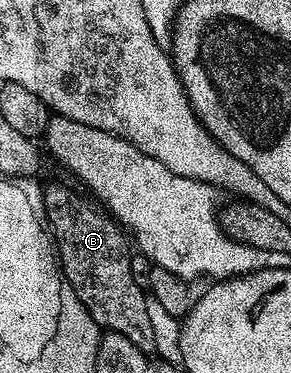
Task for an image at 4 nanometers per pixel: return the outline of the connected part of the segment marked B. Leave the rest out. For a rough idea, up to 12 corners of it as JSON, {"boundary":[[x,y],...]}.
{"boundary":[[45,185],[60,266],[101,331],[154,351],[125,231]]}

